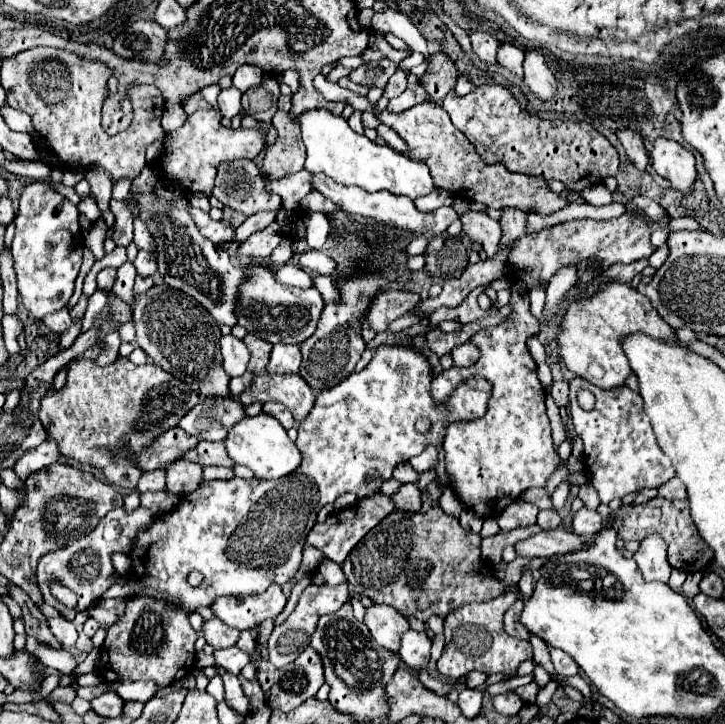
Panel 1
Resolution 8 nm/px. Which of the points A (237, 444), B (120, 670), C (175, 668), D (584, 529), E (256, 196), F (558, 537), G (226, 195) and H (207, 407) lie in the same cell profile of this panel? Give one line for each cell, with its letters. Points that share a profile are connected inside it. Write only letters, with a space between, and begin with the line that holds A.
A
B C
D
E G
F
H

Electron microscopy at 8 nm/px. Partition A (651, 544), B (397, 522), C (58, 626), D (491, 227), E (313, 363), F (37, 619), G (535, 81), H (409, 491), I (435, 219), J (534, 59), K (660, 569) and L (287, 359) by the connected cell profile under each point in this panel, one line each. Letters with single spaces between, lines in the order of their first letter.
A K
B
C
D
E
F
G J
H
I
L

